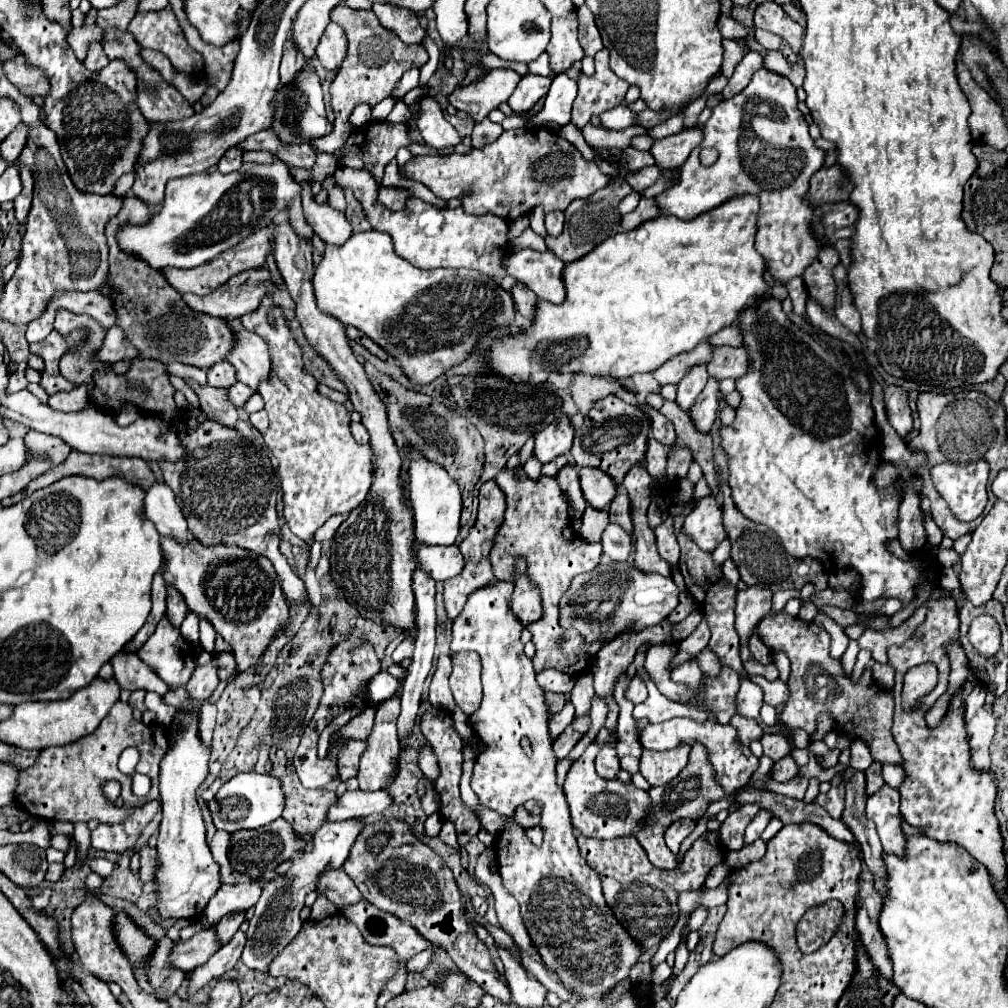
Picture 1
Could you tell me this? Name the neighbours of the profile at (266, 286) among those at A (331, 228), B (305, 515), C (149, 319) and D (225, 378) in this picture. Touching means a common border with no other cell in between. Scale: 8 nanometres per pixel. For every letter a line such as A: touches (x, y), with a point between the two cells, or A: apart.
A: apart
B: touches (257, 309)
C: touches (201, 311)
D: apart

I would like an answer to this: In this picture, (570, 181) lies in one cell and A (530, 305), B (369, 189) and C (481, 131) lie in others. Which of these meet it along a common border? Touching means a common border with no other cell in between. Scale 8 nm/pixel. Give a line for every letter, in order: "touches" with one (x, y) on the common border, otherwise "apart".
A: apart
B: touches (483, 213)
C: touches (490, 142)

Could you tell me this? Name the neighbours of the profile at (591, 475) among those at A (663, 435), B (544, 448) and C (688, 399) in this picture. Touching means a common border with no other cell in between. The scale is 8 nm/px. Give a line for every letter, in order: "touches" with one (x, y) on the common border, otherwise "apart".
A: apart
B: apart
C: apart

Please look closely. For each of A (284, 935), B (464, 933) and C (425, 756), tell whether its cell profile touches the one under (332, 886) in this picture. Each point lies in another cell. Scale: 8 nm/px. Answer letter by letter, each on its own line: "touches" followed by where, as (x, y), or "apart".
A: touches (323, 871)
B: touches (353, 882)
C: apart

